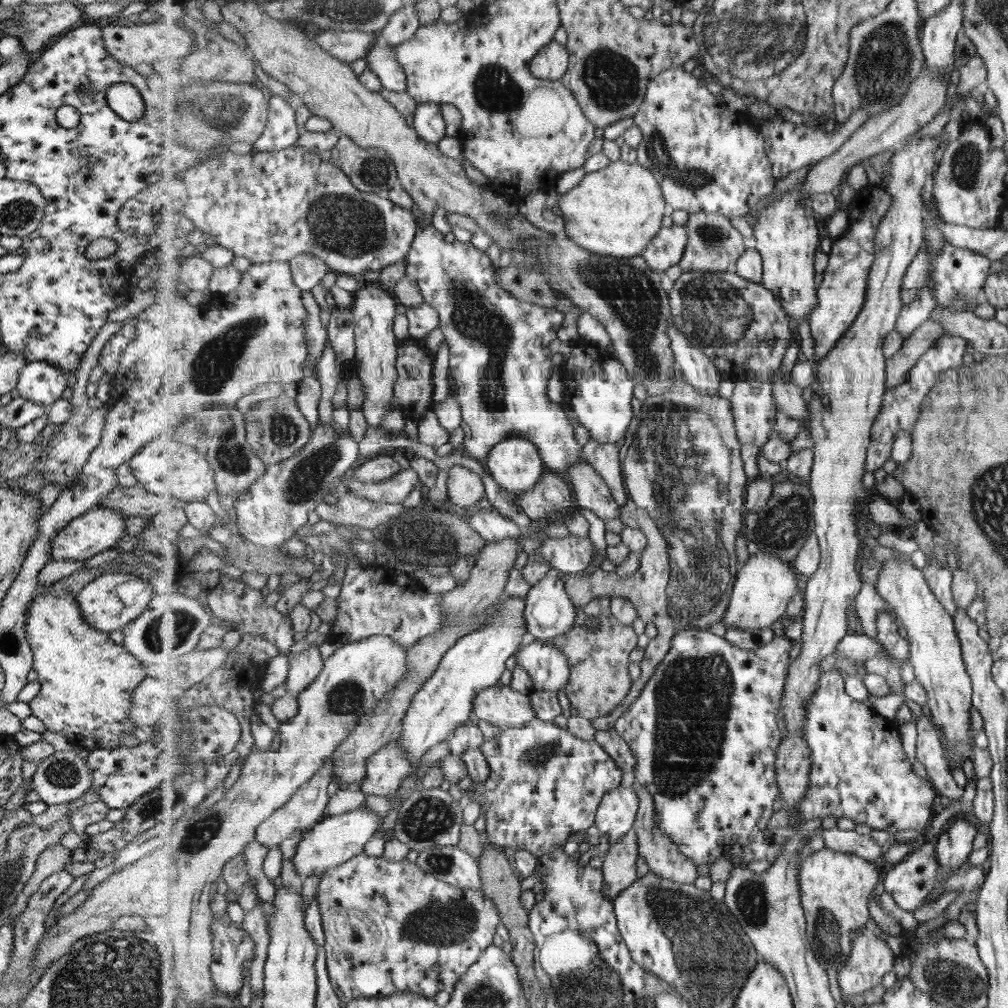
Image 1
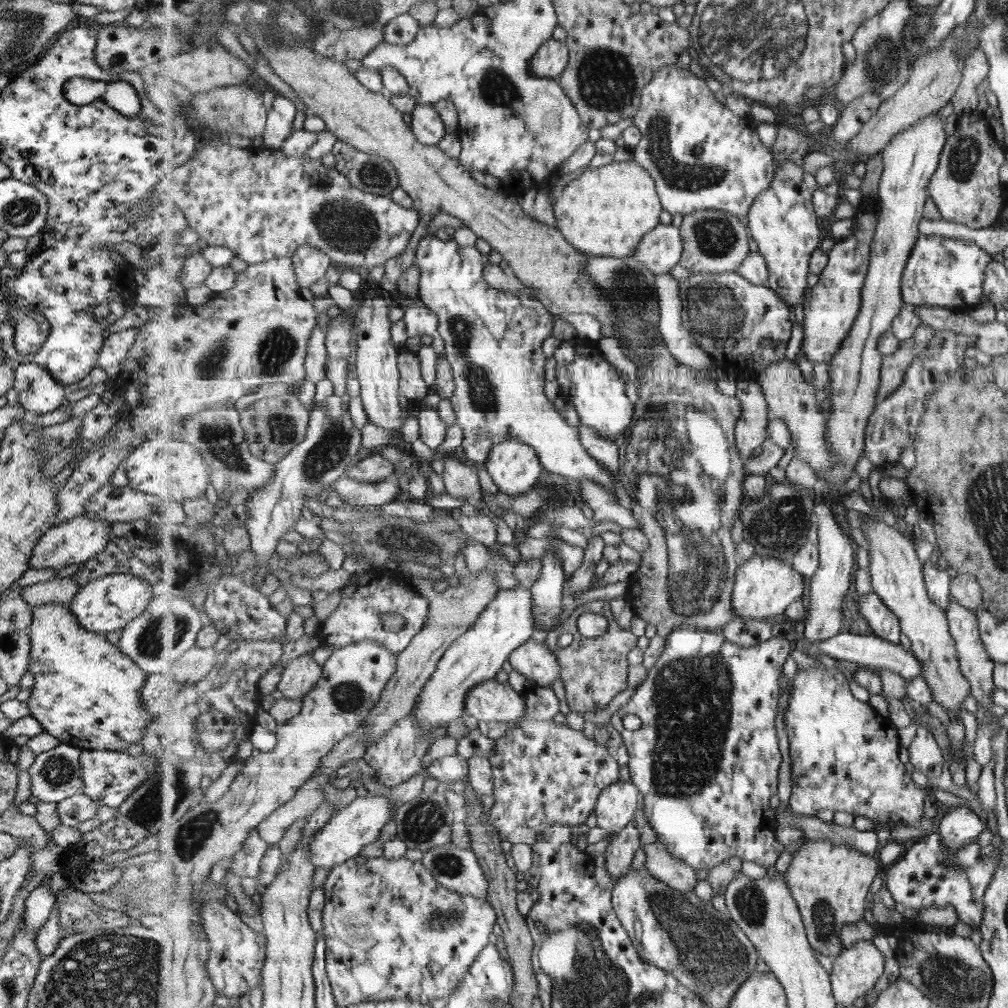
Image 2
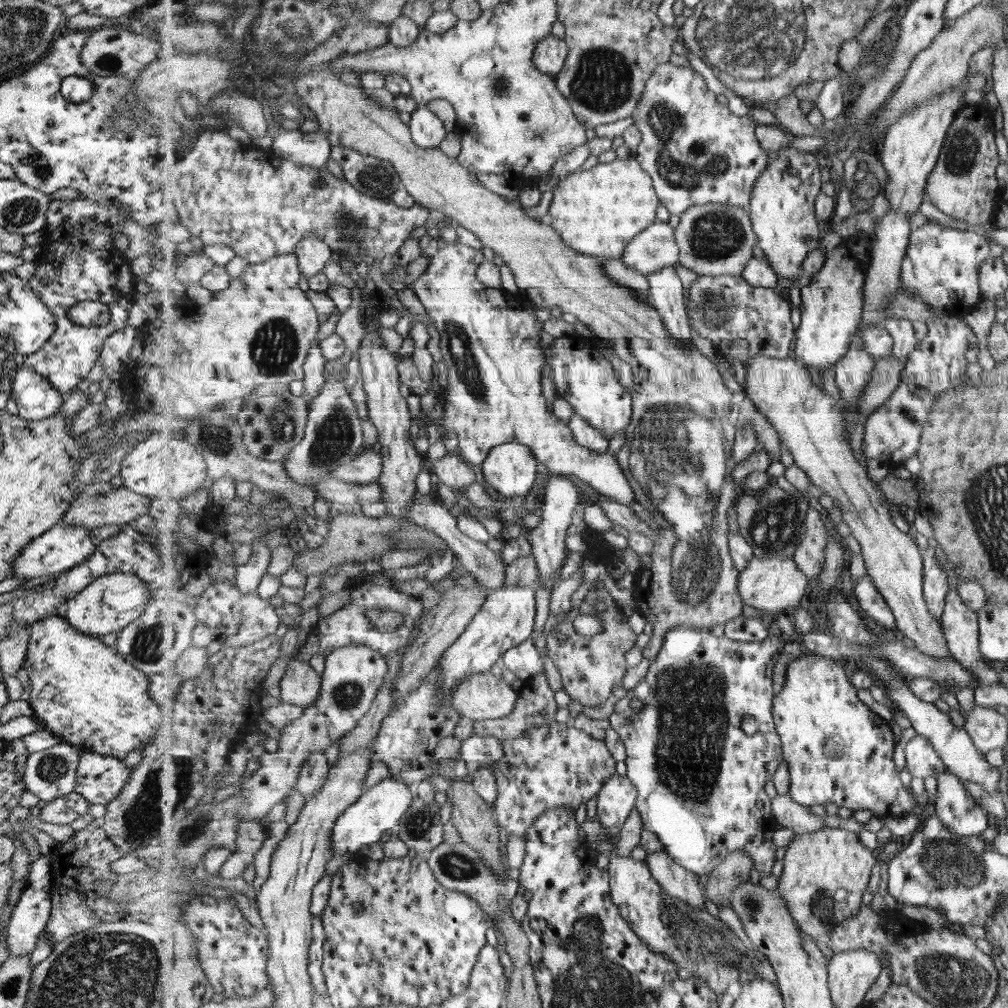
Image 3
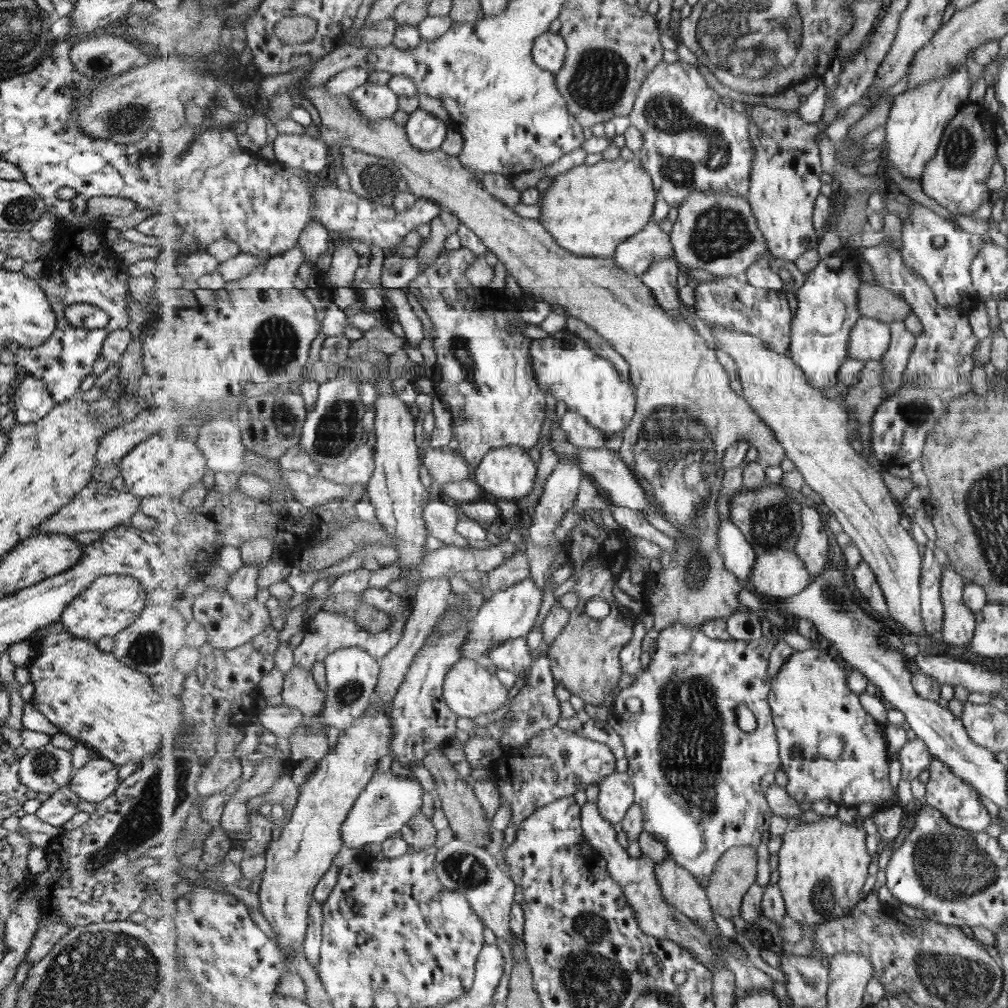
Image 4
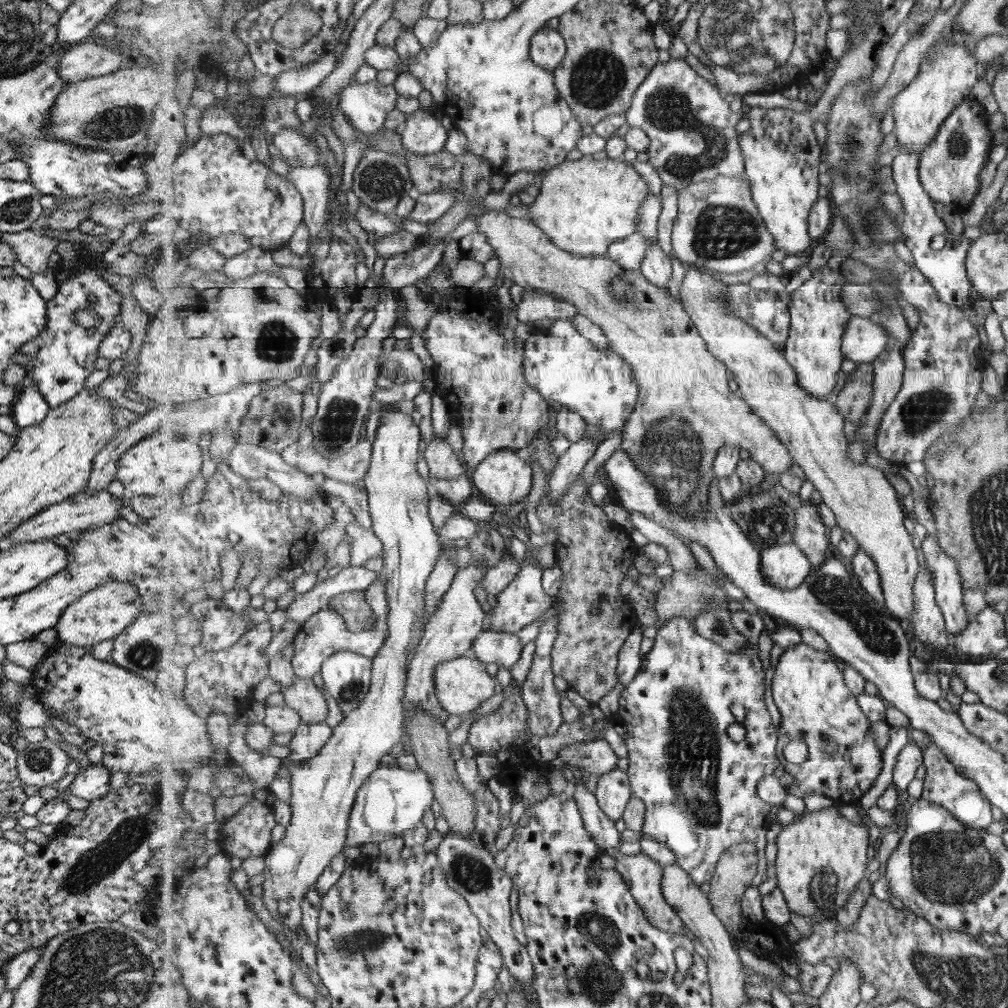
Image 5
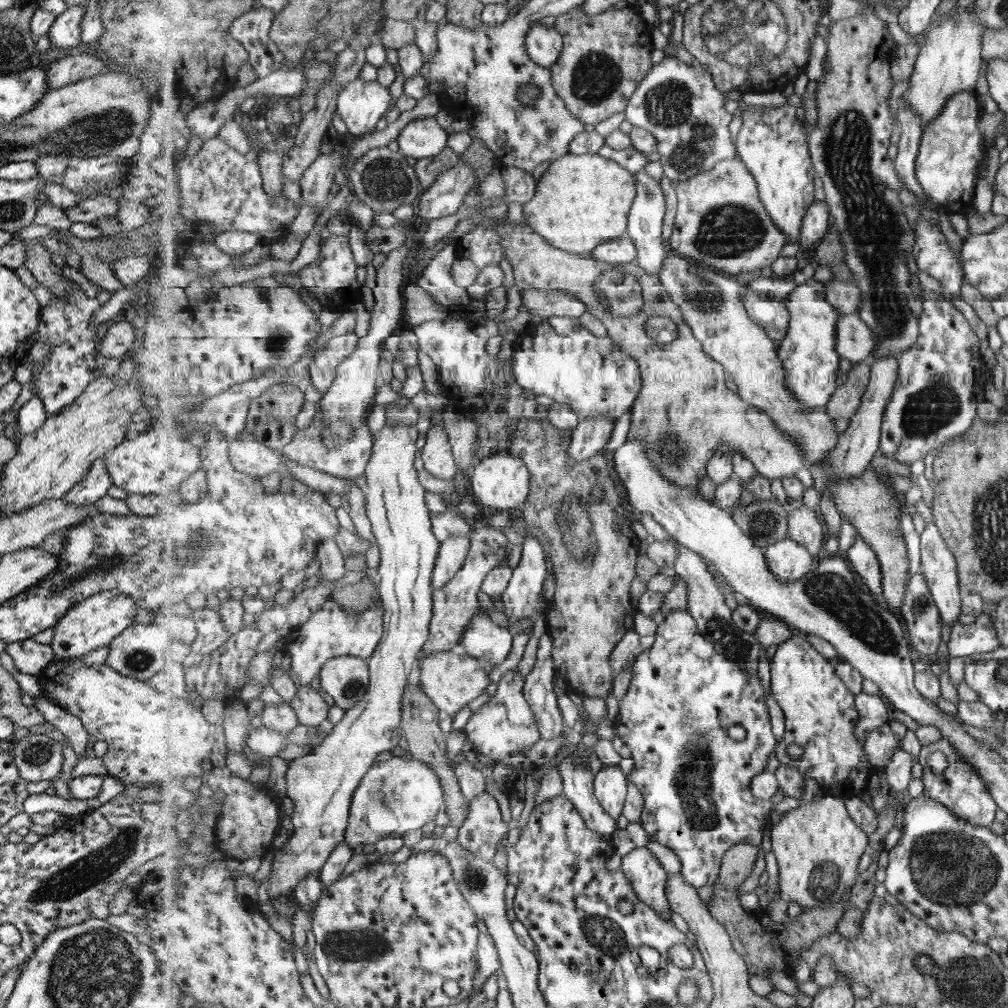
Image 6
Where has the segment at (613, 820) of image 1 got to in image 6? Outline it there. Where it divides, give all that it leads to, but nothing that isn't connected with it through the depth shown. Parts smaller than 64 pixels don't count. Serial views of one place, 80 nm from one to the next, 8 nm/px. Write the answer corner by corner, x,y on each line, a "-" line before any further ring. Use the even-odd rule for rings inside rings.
618,765
602,767
594,778
594,793
603,808
614,818
624,814
624,806
629,790
628,775
621,772

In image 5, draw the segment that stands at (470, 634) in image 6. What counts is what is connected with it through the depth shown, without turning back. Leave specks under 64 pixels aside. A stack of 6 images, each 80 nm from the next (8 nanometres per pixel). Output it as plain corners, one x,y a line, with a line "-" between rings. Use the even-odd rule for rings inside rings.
483,629
472,644
474,654
485,664
496,664
497,667
510,669
519,662
523,646
517,634
490,631

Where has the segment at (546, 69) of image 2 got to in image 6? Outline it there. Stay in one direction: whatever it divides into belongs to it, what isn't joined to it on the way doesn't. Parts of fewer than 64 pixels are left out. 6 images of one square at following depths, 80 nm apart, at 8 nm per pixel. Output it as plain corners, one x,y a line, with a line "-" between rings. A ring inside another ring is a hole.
533,25
526,36
529,56
541,66
550,69
562,56
563,35
555,26

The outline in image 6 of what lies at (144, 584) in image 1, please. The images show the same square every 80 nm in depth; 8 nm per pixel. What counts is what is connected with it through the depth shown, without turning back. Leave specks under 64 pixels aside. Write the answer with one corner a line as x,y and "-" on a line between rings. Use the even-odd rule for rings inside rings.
115,589
97,592
75,603
52,626
53,636
49,645
53,651
54,660
76,658
95,648
108,646
113,638
132,624
135,614
136,608
131,597
119,594

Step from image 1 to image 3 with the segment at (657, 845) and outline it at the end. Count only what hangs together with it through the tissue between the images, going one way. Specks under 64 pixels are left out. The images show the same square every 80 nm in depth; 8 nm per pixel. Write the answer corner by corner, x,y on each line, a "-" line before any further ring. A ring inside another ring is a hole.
665,850
647,854
650,871
667,894
688,902
695,910
705,910
704,889
699,875
681,866

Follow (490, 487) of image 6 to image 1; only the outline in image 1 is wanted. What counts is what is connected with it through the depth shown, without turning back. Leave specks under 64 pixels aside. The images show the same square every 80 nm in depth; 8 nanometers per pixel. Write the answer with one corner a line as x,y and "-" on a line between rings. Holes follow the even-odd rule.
511,438
500,442
491,449
490,456
484,461
486,468
501,487
518,495
532,490
541,480
543,463
538,446
525,438

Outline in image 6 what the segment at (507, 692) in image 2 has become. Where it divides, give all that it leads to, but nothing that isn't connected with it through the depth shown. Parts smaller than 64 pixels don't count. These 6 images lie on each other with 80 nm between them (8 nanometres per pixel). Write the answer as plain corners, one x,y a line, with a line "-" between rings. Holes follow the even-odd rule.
451,651
429,653
418,661
421,688
424,694
443,712
444,715
455,716
459,711
467,709
467,704
485,693
491,684
487,672
483,670
483,662
473,658
469,653
455,654

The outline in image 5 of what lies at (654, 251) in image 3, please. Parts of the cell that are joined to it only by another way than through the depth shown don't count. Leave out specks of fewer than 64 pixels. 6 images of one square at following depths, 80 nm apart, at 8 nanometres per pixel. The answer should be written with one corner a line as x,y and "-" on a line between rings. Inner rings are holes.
635,233
615,242
604,257
618,262
629,272
638,272
641,271
642,260
647,256
647,250
653,244
653,240

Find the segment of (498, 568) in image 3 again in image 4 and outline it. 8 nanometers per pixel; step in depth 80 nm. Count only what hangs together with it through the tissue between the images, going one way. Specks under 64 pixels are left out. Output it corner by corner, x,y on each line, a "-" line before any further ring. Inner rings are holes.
437,494
424,506
424,519
432,536
447,545
470,549
464,537
456,531
459,516
459,510
455,510
454,503

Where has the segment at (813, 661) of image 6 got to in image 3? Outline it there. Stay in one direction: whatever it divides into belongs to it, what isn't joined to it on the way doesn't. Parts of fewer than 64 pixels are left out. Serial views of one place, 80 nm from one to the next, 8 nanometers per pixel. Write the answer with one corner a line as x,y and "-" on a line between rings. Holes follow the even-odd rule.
818,652
801,654
798,659
789,662
789,665
784,670
784,677
786,681
784,682
783,689
775,698
774,714
775,725
777,725
779,730
779,737
782,739
784,761
787,762
788,771
790,772
788,792
790,797
803,806
825,806
825,804
833,802
835,805
848,808
852,812
865,809
872,810
875,816
879,818
886,816
890,818
902,818
905,815
912,814
911,812
913,812
913,808
915,808
915,804
917,804
917,798
915,798
915,794
912,792
909,793
909,791
903,787
901,776
899,776
899,772
896,770
897,766
895,766
895,762
893,762
893,752
895,752
895,747
899,743
897,739
895,739
895,733
893,733
893,729
891,729
891,724
871,711
871,708
859,699
858,689
855,688
852,680
847,676
847,672
845,672
845,668
843,668
841,662
831,657
820,655

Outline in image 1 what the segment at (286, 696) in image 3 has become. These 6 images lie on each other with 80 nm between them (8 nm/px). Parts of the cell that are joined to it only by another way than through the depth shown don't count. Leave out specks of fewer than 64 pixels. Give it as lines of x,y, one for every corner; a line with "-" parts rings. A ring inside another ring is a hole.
314,644
307,650
303,650
289,659
287,675
287,693
297,697
311,687
324,669
324,661
319,652
319,646

